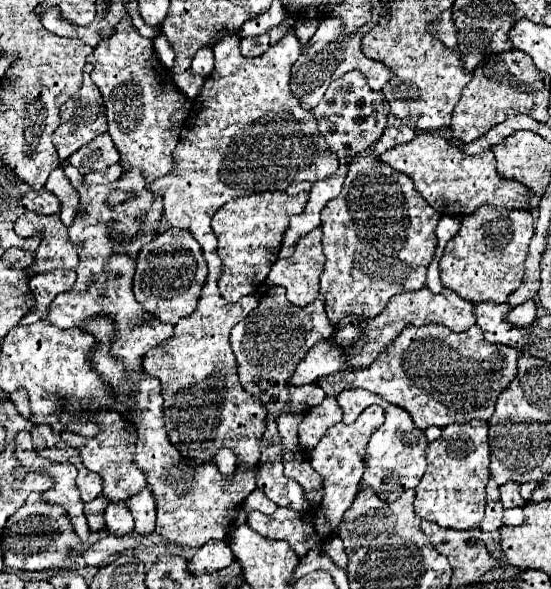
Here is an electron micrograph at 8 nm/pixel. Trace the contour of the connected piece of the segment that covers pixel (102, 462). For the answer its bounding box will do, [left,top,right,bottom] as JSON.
[61,411,147,501]

